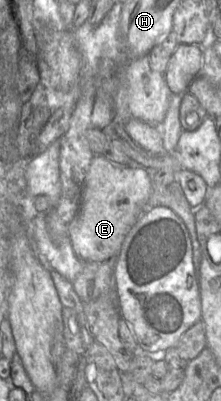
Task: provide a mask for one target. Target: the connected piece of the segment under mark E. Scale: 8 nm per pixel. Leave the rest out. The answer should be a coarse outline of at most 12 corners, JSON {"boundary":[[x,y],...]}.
{"boundary":[[95,155],[69,225],[76,256],[118,256],[148,207],[141,167]]}

